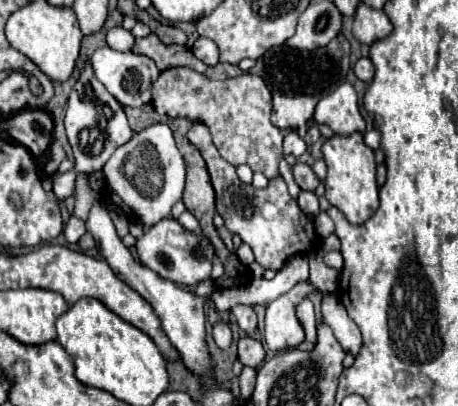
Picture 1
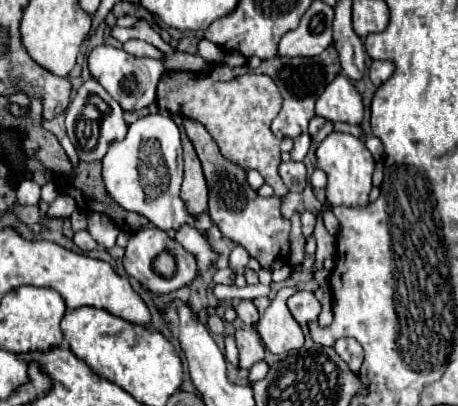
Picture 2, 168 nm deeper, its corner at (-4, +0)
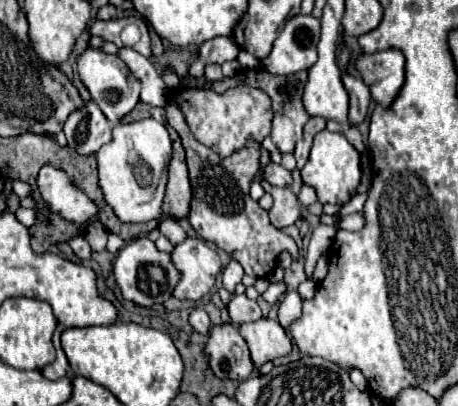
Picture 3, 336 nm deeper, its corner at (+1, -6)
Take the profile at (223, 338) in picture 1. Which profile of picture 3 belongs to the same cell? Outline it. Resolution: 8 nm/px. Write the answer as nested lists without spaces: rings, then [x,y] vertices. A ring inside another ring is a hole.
[[[195,308],[191,314],[189,314],[189,324],[195,332],[199,334],[207,334],[209,328],[211,328],[211,322],[209,322],[209,316],[203,308]]]

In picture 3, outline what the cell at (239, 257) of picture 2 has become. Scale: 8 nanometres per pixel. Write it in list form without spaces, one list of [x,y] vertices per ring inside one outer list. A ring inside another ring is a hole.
[[[231,260],[229,266],[223,270],[223,288],[233,294],[233,292],[235,292],[235,286],[241,282],[243,274],[245,274],[245,272],[243,272],[241,264],[235,262],[235,260]]]

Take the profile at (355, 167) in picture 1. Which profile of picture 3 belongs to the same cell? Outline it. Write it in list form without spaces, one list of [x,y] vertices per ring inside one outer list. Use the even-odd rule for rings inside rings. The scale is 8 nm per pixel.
[[[329,130],[317,132],[311,146],[309,160],[301,170],[301,178],[303,178],[303,184],[315,188],[321,204],[349,202],[361,180],[359,152],[347,142],[347,138],[341,132],[329,132]]]

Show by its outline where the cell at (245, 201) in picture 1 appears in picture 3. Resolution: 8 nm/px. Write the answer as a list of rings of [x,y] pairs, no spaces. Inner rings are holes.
[[[173,100],[165,106],[167,122],[177,130],[181,136],[183,148],[187,152],[187,168],[189,168],[189,180],[191,180],[191,210],[189,210],[189,224],[195,228],[195,232],[207,240],[213,242],[217,248],[225,250],[233,260],[237,260],[245,274],[255,278],[265,278],[273,272],[277,266],[277,256],[281,252],[289,252],[293,262],[299,260],[297,244],[291,236],[287,236],[283,230],[277,230],[269,222],[267,210],[263,210],[255,200],[249,196],[249,186],[259,172],[259,142],[249,140],[239,152],[233,152],[227,158],[221,158],[211,148],[197,142],[197,138],[191,134],[185,116]]]

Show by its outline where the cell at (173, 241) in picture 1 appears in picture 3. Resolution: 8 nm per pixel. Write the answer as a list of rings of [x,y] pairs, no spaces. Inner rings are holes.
[[[135,238],[125,248],[119,250],[115,264],[113,264],[113,276],[121,290],[121,296],[125,300],[131,300],[133,304],[147,306],[147,308],[151,308],[155,304],[163,304],[171,296],[175,284],[179,282],[179,272],[175,270],[171,256],[165,252],[159,252],[149,238]],[[145,264],[155,264],[155,266],[163,268],[163,272],[167,276],[165,292],[151,296],[151,294],[145,294],[139,290],[137,274],[139,274],[139,268]]]

